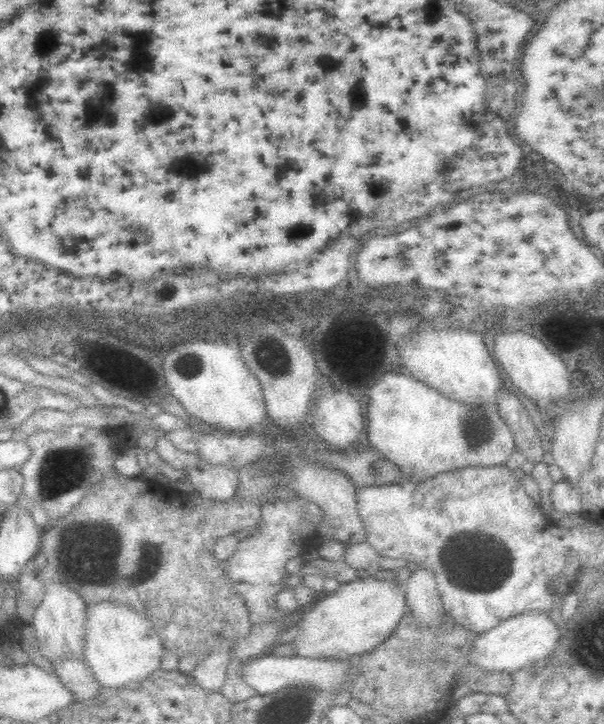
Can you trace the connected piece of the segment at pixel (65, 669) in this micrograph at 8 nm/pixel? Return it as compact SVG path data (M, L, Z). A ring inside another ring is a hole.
M74 658L64 660L56 664L54 670L56 676L66 684L66 688L74 692L72 696L76 700L92 700L102 690L102 686L94 680L94 674L90 672L90 668L86 668L82 660L74 660Z

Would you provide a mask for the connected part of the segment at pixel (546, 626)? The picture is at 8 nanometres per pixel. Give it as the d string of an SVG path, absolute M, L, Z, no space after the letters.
M526 612L522 616L512 616L510 620L498 624L490 632L480 634L474 640L474 648L470 650L470 662L488 670L504 670L504 672L516 672L520 668L532 666L538 660L544 660L552 650L554 644L560 640L560 632L556 624L542 612Z

